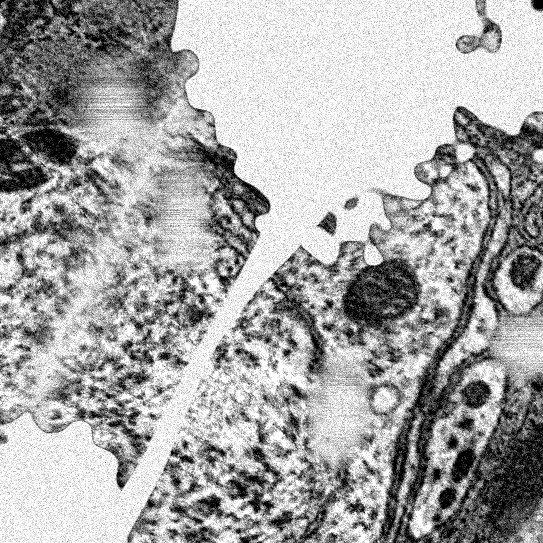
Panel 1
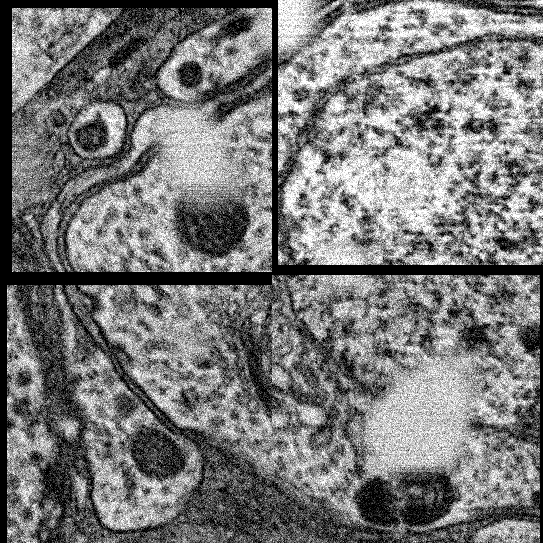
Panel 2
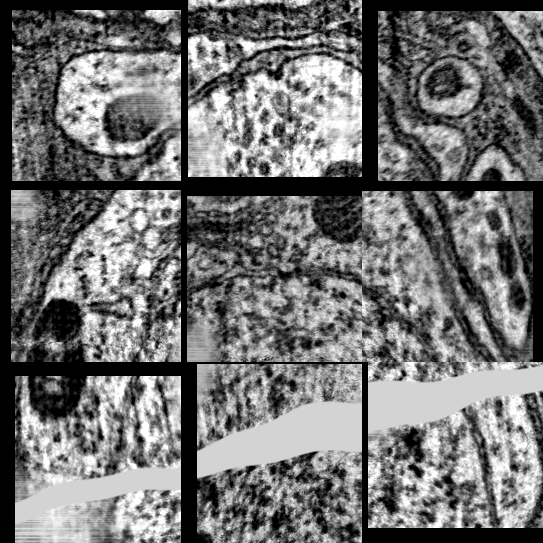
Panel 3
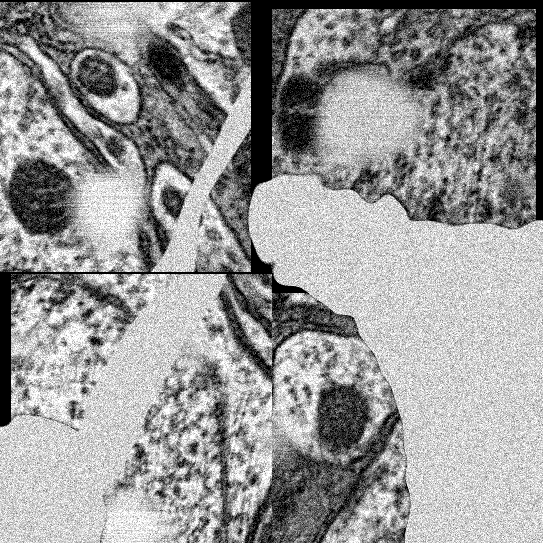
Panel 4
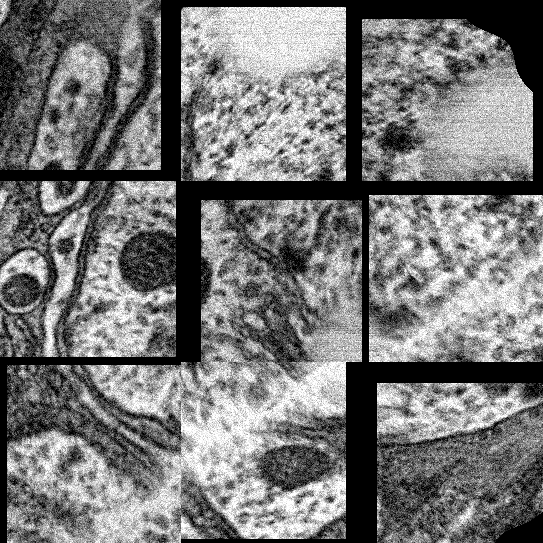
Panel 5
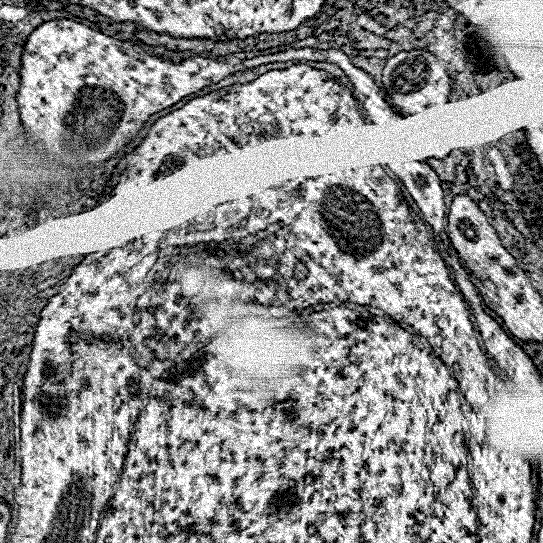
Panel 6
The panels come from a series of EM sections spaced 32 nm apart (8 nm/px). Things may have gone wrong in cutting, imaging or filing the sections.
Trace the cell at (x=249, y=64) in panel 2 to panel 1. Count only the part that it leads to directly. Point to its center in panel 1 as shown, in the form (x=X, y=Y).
(x=457, y=442)

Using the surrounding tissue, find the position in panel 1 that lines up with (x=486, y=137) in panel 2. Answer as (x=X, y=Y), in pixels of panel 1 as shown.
(x=185, y=500)

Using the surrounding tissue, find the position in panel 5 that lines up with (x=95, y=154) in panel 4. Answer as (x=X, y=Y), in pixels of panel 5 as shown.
(x=84, y=252)

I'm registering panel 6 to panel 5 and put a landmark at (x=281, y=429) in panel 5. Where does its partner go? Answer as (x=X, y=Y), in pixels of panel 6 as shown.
(x=133, y=139)

